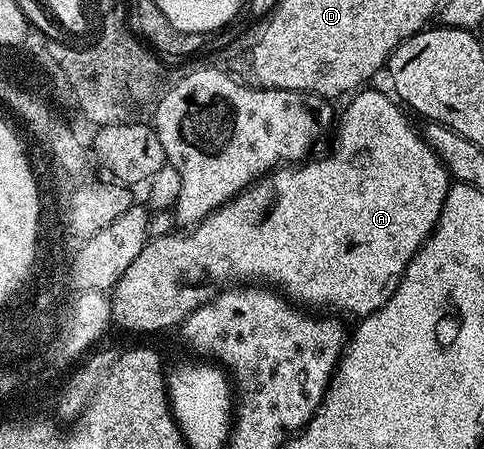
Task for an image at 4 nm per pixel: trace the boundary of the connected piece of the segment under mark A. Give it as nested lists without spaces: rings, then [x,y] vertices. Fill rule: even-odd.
[[[359,89],[349,99],[351,102],[347,104],[346,111],[343,114],[341,111],[336,122],[338,131],[334,134],[335,150],[327,158],[311,157],[301,164],[279,165],[263,174],[258,181],[251,182],[241,194],[237,194],[230,201],[225,202],[219,210],[213,210],[204,221],[182,233],[186,235],[166,234],[163,238],[151,237],[140,252],[140,256],[136,256],[136,260],[132,260],[132,264],[128,264],[124,276],[120,276],[120,280],[112,288],[109,301],[113,325],[115,327],[117,325],[123,326],[126,330],[166,330],[169,326],[175,325],[174,327],[177,327],[186,321],[186,317],[193,310],[210,301],[216,293],[216,288],[225,287],[227,283],[265,284],[267,287],[281,292],[299,307],[309,308],[314,312],[333,312],[338,316],[355,314],[355,319],[358,320],[376,313],[396,292],[400,280],[406,275],[408,264],[414,259],[418,249],[430,239],[431,232],[440,220],[440,212],[444,208],[444,200],[450,191],[452,179],[446,167],[436,156],[436,152],[427,144],[425,137],[420,133],[419,127],[417,130],[410,123],[411,115],[389,93],[387,93],[388,95],[381,94],[378,90],[370,89]]]

